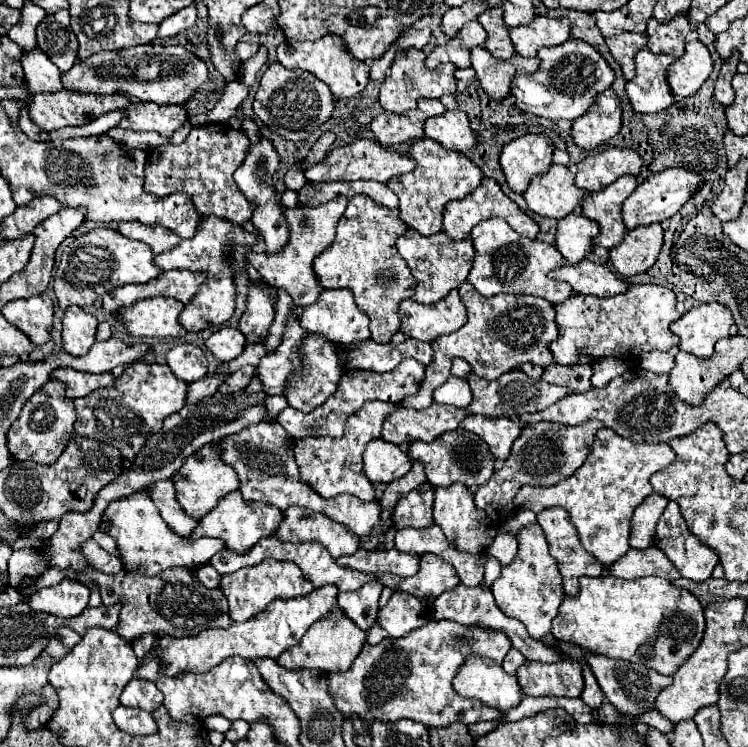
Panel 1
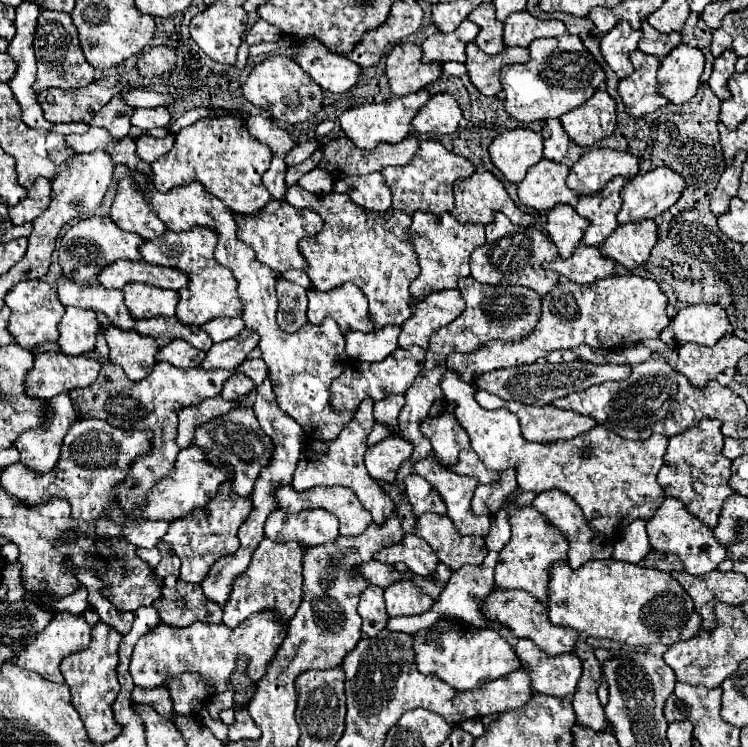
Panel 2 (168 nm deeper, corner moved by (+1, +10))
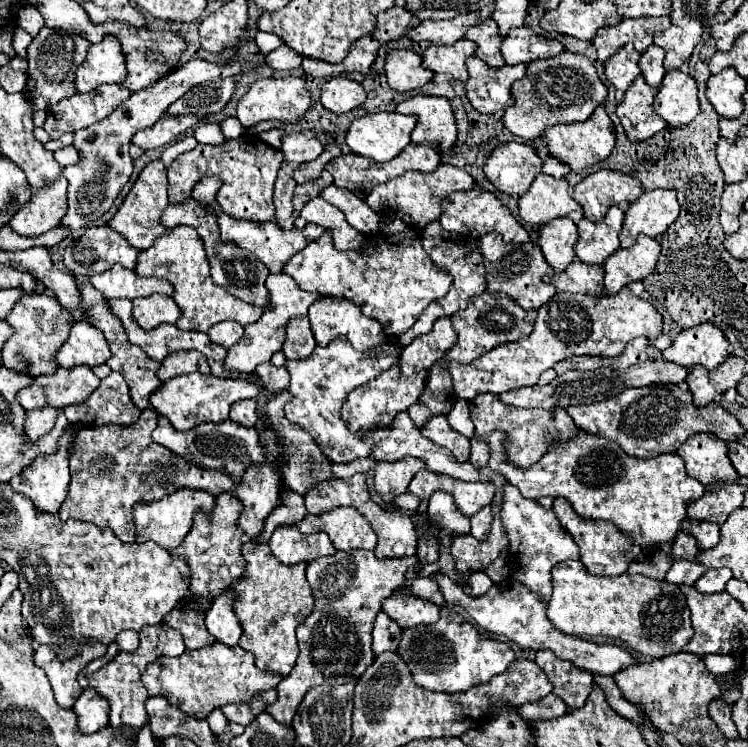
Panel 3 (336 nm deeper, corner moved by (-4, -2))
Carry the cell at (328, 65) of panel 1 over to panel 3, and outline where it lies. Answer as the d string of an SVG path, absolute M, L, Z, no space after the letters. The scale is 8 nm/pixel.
M344 76L326 80L326 84L322 84L320 90L322 90L322 98L320 98L322 106L336 114L350 112L366 100L366 92L362 84Z

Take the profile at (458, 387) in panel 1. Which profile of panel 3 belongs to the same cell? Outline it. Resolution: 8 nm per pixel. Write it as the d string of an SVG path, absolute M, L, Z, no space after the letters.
M500 430L474 436L490 446L488 466L514 484L524 498L538 500L542 496L564 496L578 516L588 520L608 520L640 548L670 542L686 520L686 502L704 494L704 486L690 478L678 454L660 454L640 460L628 456L616 442L602 436L582 432L578 438L554 444L550 452L528 468L516 468L506 458L506 436Z

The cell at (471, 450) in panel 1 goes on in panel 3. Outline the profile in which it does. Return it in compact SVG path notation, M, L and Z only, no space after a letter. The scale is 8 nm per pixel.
M434 416L422 426L422 434L438 446L444 446L452 452L458 462L466 462L470 458L470 440L460 432L452 430L446 416Z

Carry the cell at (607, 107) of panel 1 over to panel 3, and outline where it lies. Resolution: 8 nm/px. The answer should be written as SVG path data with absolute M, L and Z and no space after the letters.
M600 104L592 116L584 122L574 122L574 124L558 124L558 126L550 126L544 132L544 140L548 142L548 150L552 156L556 156L558 160L566 162L574 172L580 172L604 158L610 156L610 152L614 150L616 144L616 136L614 136L614 128L612 128L612 120L608 118L604 106Z

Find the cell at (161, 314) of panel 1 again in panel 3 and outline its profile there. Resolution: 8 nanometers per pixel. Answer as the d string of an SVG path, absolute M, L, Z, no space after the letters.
M152 294L146 298L134 300L132 316L144 330L152 330L164 322L174 324L180 318L180 308L170 296Z

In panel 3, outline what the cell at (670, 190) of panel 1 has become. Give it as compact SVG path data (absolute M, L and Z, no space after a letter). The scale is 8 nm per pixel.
M658 188L644 192L636 202L626 210L626 218L620 232L622 248L628 248L636 242L638 234L646 234L656 238L666 232L680 214L680 204L676 198L676 190Z

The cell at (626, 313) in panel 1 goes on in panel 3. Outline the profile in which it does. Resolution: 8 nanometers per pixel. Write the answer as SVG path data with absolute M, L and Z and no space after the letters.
M626 286L616 294L616 296L588 296L588 294L568 294L568 292L558 292L550 302L540 306L538 310L538 320L532 330L532 334L524 340L502 344L478 360L470 364L460 364L460 362L450 362L450 376L454 384L454 392L462 400L472 400L478 394L492 392L492 394L502 394L514 388L522 386L534 386L540 378L540 374L548 368L552 368L560 360L570 360L574 356L600 356L600 358L612 358L620 356L624 352L626 344L638 336L646 336L648 340L654 340L662 334L662 314L648 302L642 300L640 296L634 296Z

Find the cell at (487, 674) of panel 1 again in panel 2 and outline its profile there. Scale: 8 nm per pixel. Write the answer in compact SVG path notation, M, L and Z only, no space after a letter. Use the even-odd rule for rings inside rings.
M443 616L443 618L437 620L431 628L423 628L423 630L419 630L419 632L413 636L413 638L415 638L415 664L417 664L419 672L423 672L423 674L433 674L433 676L437 676L439 680L447 682L449 686L453 686L455 690L473 690L473 688L481 686L483 682L503 678L503 676L511 674L513 670L517 670L517 668L521 666L521 662L519 662L519 658L517 658L513 646L511 646L497 630L493 630L493 628L489 628L489 626L485 626L485 628L475 628L475 626L469 626L469 624L465 624L465 622L457 620L457 618ZM431 628L433 628L439 636L433 638L433 640L427 644L425 638L427 638L427 632L429 632Z

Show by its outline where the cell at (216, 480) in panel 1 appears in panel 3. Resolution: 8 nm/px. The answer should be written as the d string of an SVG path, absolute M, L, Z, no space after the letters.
M180 488L180 492L174 492L172 496L164 496L164 500L152 502L152 504L136 504L134 506L134 520L136 520L136 542L156 542L166 550L174 550L180 546L184 536L188 534L192 526L192 518L196 512L210 514L216 504L216 498L202 490L190 490Z

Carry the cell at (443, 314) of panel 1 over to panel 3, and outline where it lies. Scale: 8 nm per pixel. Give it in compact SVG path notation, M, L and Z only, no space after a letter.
M450 318L436 320L432 332L416 336L402 352L398 366L404 376L416 374L420 370L430 370L430 366L444 356L448 348L456 342L456 330L452 328Z

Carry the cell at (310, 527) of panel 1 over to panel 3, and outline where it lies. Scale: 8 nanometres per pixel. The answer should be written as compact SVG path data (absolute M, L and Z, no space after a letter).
M280 526L274 530L270 542L268 542L272 554L282 560L284 564L296 564L296 562L310 562L320 556L330 556L336 552L332 548L332 542L328 540L326 532L314 532L314 534L300 534L296 526Z

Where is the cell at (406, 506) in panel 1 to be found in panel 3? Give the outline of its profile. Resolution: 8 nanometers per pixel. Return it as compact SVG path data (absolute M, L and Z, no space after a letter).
M434 492L428 500L426 516L432 524L440 528L450 528L454 534L468 534L470 532L470 520L468 516L462 516L448 492Z

